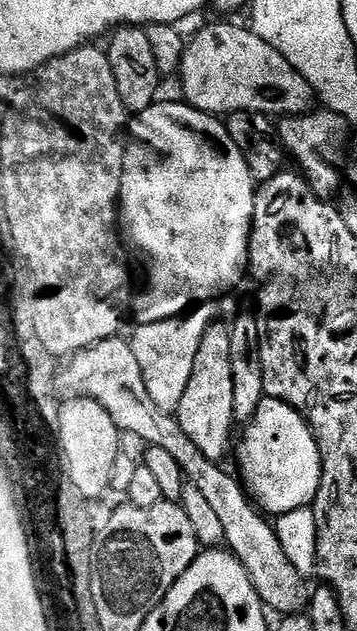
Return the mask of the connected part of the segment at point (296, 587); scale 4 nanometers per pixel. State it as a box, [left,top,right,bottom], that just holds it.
[53,337,311,615]

